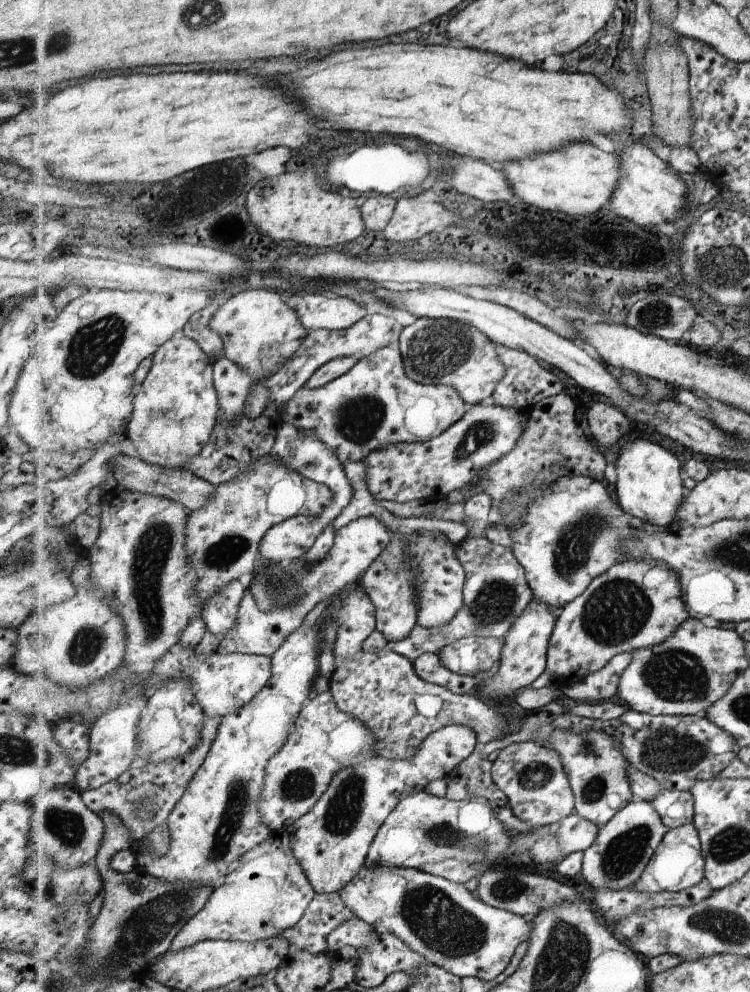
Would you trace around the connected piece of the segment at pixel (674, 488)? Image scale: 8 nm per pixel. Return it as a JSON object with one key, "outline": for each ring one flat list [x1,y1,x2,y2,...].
{"outline":[[635,440,631,444,625,444,623,450,617,450,621,452,621,456,615,464,618,476,615,484,618,501,624,512,659,529,673,528,687,496,681,462,677,460,677,456,667,448,647,440]]}

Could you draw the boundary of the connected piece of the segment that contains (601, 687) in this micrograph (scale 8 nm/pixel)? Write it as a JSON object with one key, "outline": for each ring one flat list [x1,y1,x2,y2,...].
{"outline":[[631,653,615,656,602,670,563,688,567,697,588,704,602,703,618,695,623,672,633,661]]}

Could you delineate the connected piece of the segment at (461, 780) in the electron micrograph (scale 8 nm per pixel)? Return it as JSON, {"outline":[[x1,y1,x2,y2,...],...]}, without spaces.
{"outline":[[479,747,469,759,465,760,462,765,454,771,454,773,450,773,446,777,446,782,448,784,446,798,451,801,463,801,476,797,487,798,492,803,494,812,498,815,499,821,503,822,503,825,509,831,516,831,523,835,529,833,533,828,535,828,535,832,537,832,537,828,539,827,533,827,530,823,523,821,514,814,507,794,502,792,501,788,498,788,498,785,492,778,493,762,489,762,489,760,487,760,487,756,484,756,478,751]]}

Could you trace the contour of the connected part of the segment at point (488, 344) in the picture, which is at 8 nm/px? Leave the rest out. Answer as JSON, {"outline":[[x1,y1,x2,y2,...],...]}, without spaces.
{"outline":[[418,317,412,325,403,329,398,346,402,351,405,370,415,382,453,386,470,407,491,401,495,388,507,374,507,366,498,354,500,346,467,322]]}

